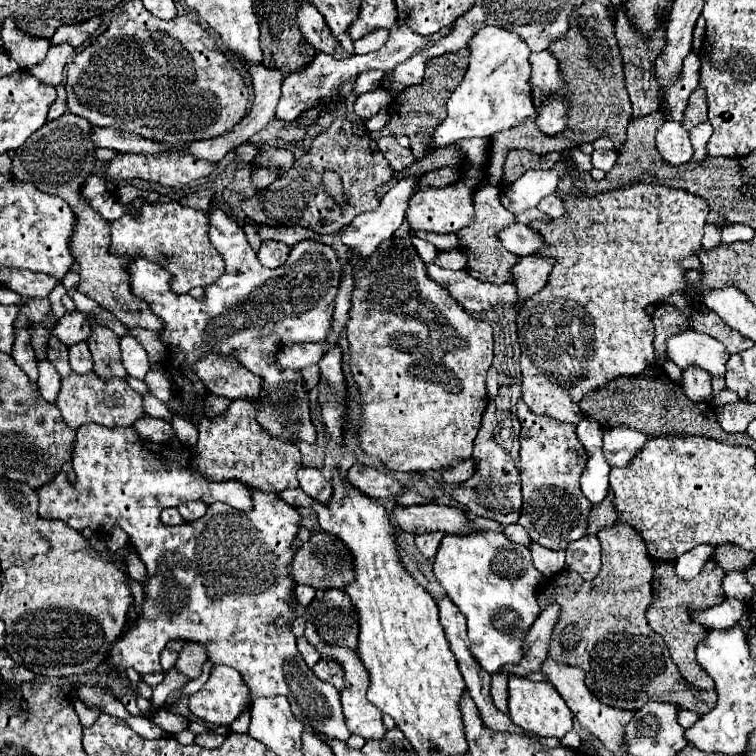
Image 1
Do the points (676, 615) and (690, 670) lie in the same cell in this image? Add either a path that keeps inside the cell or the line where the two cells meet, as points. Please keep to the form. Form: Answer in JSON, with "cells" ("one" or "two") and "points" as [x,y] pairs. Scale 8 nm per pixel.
{"cells":"one","points":[[686,665]]}

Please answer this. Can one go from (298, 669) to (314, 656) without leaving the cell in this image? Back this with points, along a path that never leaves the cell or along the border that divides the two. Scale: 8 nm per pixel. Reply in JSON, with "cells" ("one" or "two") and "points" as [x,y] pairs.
{"cells":"two","points":[[297,637],[297,648],[299,649],[299,652],[301,653],[303,660],[305,660],[305,662],[307,663],[307,666],[313,669]]}

